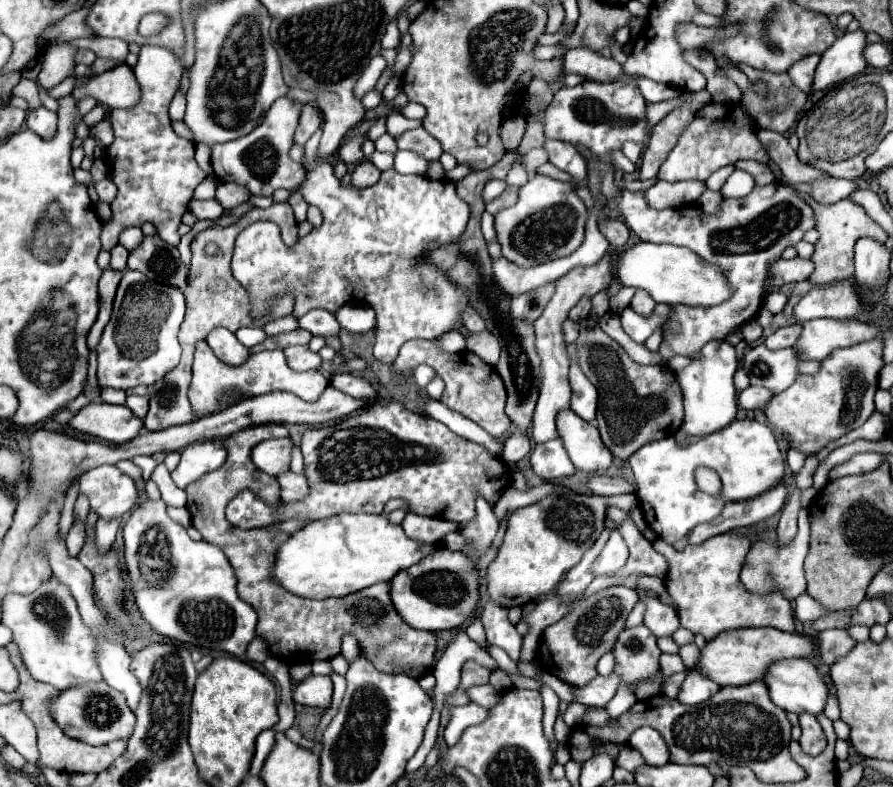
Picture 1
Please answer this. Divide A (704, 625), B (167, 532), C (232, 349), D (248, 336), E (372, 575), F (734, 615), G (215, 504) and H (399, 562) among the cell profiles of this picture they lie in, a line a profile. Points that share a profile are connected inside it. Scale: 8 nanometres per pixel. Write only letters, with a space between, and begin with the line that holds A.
A F
B
C
D
E H
G

